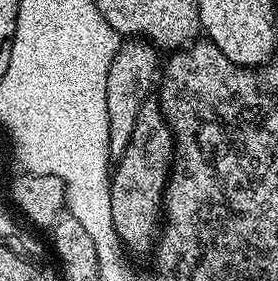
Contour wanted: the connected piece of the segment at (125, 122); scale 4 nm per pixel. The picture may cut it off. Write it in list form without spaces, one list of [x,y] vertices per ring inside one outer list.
[[[126,40],[119,45],[116,56],[108,68],[108,148],[111,159],[124,156],[124,148],[128,148],[128,140],[132,138],[132,127],[136,124],[136,115],[140,112],[140,104],[151,97],[160,74],[159,51],[145,40]]]

